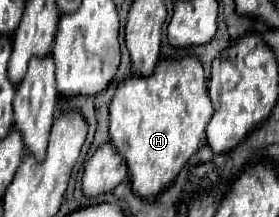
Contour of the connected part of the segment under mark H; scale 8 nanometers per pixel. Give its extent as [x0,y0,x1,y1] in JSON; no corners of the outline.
[110,57,214,199]

